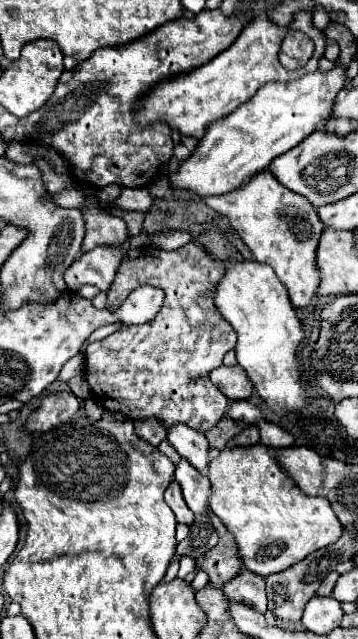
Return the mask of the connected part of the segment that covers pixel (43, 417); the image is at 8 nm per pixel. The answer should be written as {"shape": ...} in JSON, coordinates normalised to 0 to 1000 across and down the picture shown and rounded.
{"shape":[[[165,613],[120,623],[120,632],[103,645],[92,645],[70,664],[87,676],[131,676],[165,664],[198,660],[215,648],[226,629],[204,613]]]}

